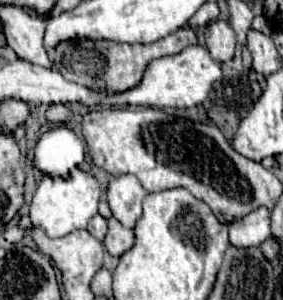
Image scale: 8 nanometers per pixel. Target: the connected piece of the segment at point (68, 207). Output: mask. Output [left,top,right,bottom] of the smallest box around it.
[30,169,100,237]

